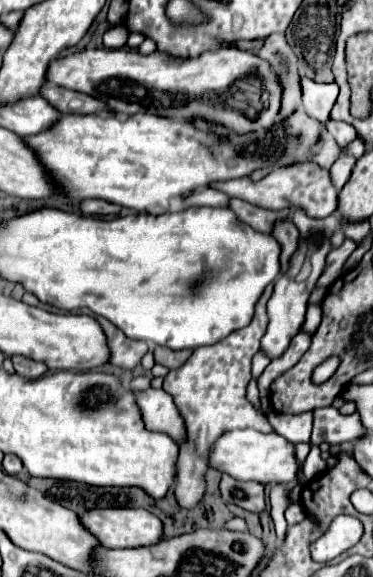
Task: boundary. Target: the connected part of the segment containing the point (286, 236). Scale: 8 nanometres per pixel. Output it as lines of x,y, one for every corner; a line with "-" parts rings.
282,221
274,229
274,237
278,239
280,249
282,249
280,251
280,267
282,267
282,273
286,273
286,269
290,265
290,259
298,249
300,233
298,233
298,229
296,229
296,225
292,221

